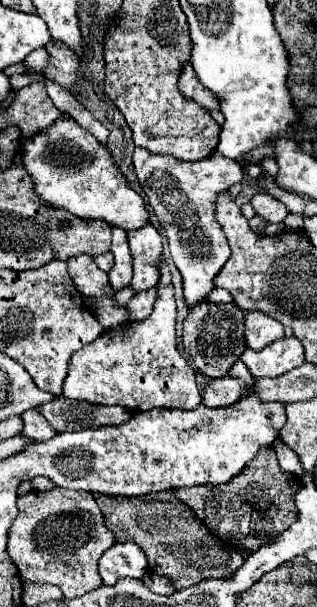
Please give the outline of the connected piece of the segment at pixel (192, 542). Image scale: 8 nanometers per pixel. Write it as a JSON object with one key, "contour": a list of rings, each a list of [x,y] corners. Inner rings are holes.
{"contour":[[[155,492],[139,498],[93,494],[93,498],[103,512],[107,528],[115,534],[115,542],[135,542],[147,556],[147,572],[169,578],[175,590],[189,588],[209,578],[231,578],[251,554],[251,550],[239,550],[211,534],[195,512],[177,500],[175,492]]]}

